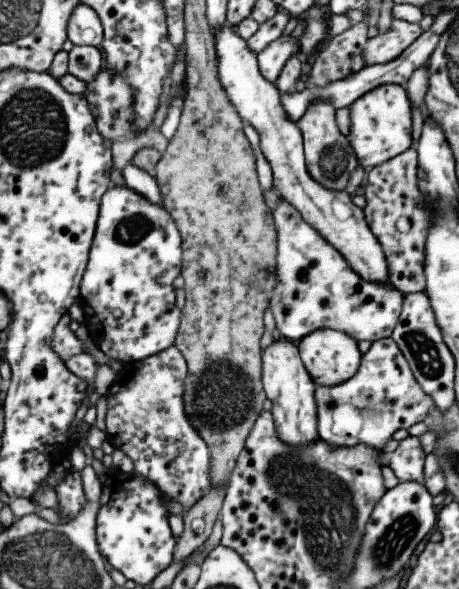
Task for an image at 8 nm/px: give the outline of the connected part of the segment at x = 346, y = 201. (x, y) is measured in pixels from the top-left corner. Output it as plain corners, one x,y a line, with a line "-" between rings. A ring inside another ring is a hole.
228,22
214,33
214,37
219,73
218,79
241,119
248,121
259,133
259,146
272,168
273,187
278,191
280,197
292,204
292,207
302,216
302,219
308,225
311,225
334,249
337,249
348,262
348,265
360,277
368,281
387,284
389,279
385,255
380,242
374,237
372,230
369,228
363,209
354,205
350,194
345,189
339,192
326,189
310,175
307,170
303,150
303,135
300,133
300,128
297,122
292,121
288,117
281,100
282,93
275,84
262,75
257,60
257,53
248,45
246,40
238,35
237,31
235,32
232,29
232,25

